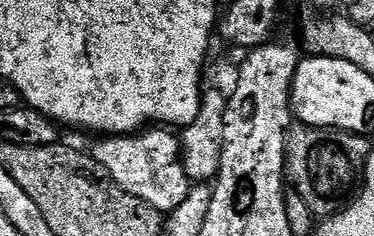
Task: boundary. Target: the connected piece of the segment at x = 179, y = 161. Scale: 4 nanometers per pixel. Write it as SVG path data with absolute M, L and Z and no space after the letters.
M151 127L130 135L107 135L93 156L121 188L149 203L164 215L185 203L193 188L192 177L184 165L183 143L178 132L167 127Z

